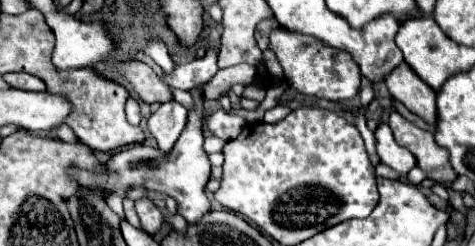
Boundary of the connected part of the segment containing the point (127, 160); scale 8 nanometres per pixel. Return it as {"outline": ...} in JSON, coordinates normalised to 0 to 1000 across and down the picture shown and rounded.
{"outline":[[[423,350],[402,366],[406,398],[411,398],[411,447],[398,455],[398,496],[394,520],[385,528],[381,561],[373,569],[364,618],[352,634],[331,602],[305,593],[305,585],[284,585],[263,602],[259,618],[242,626],[225,667],[225,715],[217,707],[196,707],[183,691],[166,691],[166,683],[145,683],[149,707],[162,715],[162,732],[171,748],[213,748],[221,756],[229,780],[251,780],[259,764],[280,764],[288,748],[301,748],[309,772],[331,772],[343,780],[352,797],[364,797],[377,829],[377,870],[398,902],[398,911],[415,911],[423,894],[427,870],[436,870],[440,846],[440,805],[432,797],[432,748],[440,732],[440,642],[427,618],[427,537],[423,512],[432,496],[432,455],[427,455],[427,390],[423,390]]]}

